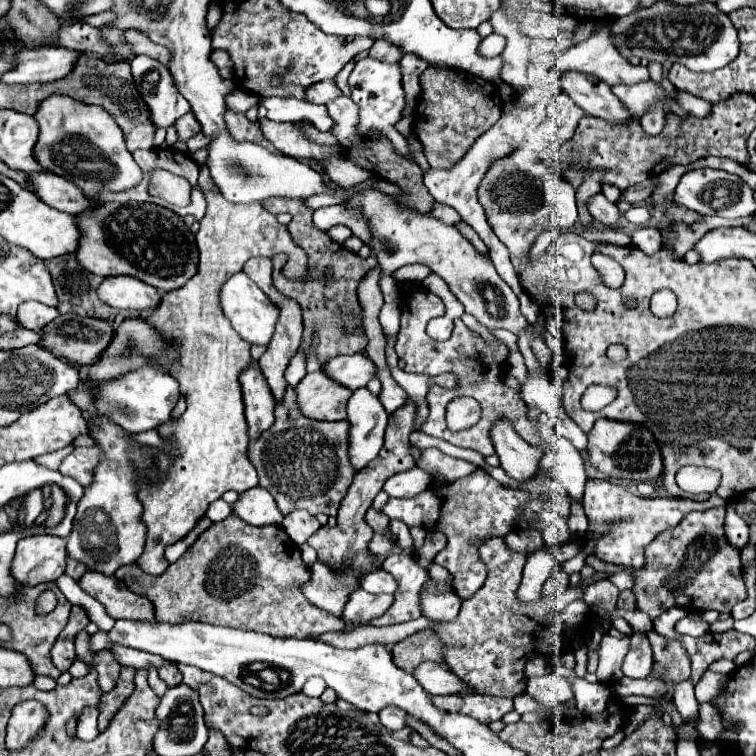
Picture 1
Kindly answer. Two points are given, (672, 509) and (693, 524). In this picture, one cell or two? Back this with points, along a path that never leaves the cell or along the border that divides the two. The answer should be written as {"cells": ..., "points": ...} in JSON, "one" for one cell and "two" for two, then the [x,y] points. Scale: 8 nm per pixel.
{"cells":"two","points":[[651,543],[657,534],[678,526],[683,521],[683,518],[686,518],[687,514],[690,514],[692,511],[706,512],[713,508],[725,507]]}

